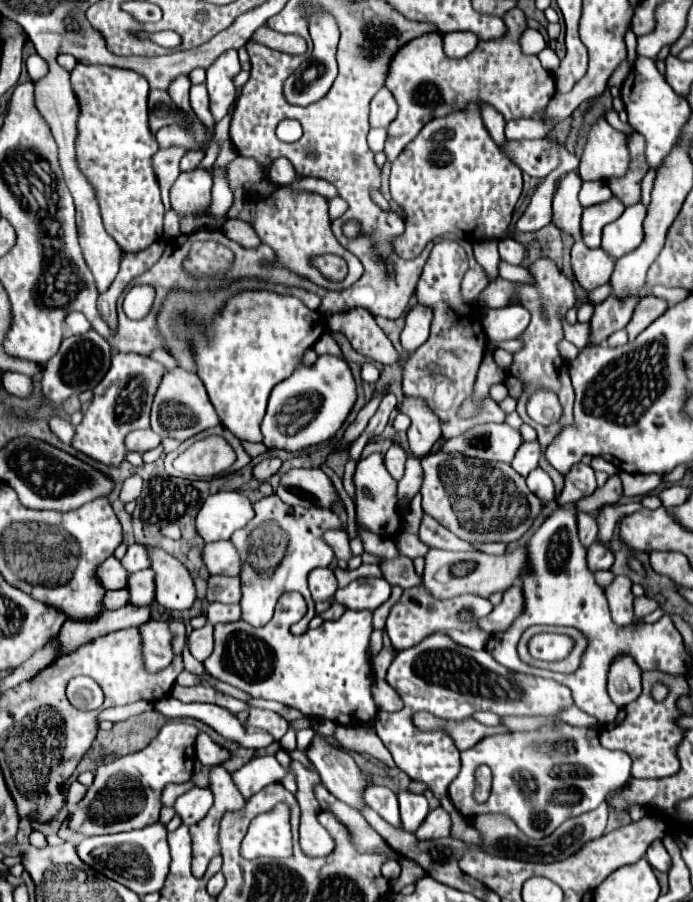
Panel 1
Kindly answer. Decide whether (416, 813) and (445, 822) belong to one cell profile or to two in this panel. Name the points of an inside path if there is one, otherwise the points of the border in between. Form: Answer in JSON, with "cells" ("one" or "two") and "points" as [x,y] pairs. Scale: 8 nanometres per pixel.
{"cells":"two","points":[[413,834],[418,830],[418,827],[420,827],[420,825],[424,822],[424,819],[426,819],[426,817],[428,816],[429,811]]}

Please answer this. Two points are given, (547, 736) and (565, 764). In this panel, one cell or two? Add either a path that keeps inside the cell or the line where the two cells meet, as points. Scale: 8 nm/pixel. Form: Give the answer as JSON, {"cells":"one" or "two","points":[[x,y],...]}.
{"cells":"one","points":[[552,752]]}

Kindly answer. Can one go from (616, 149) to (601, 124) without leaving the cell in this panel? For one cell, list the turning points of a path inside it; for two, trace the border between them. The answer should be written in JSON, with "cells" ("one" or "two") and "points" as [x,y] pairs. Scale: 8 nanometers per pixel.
{"cells":"one","points":[[604,137]]}

